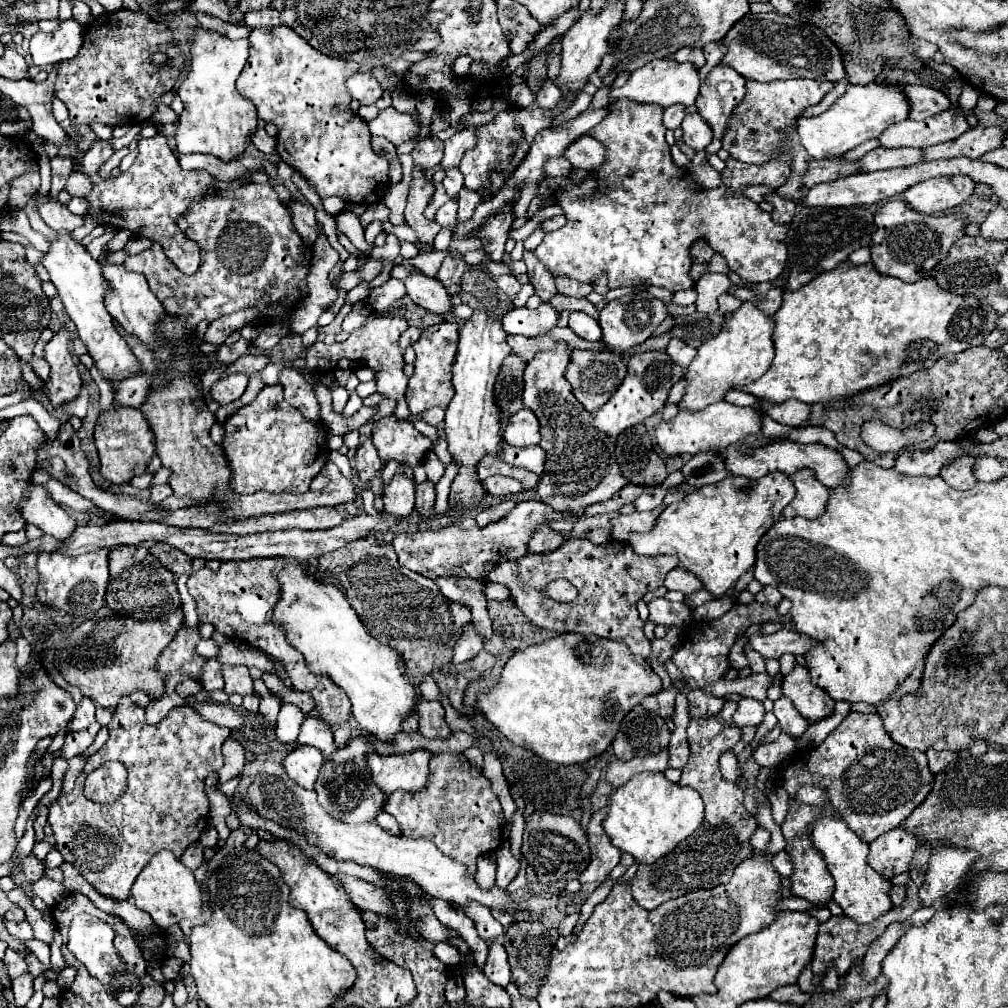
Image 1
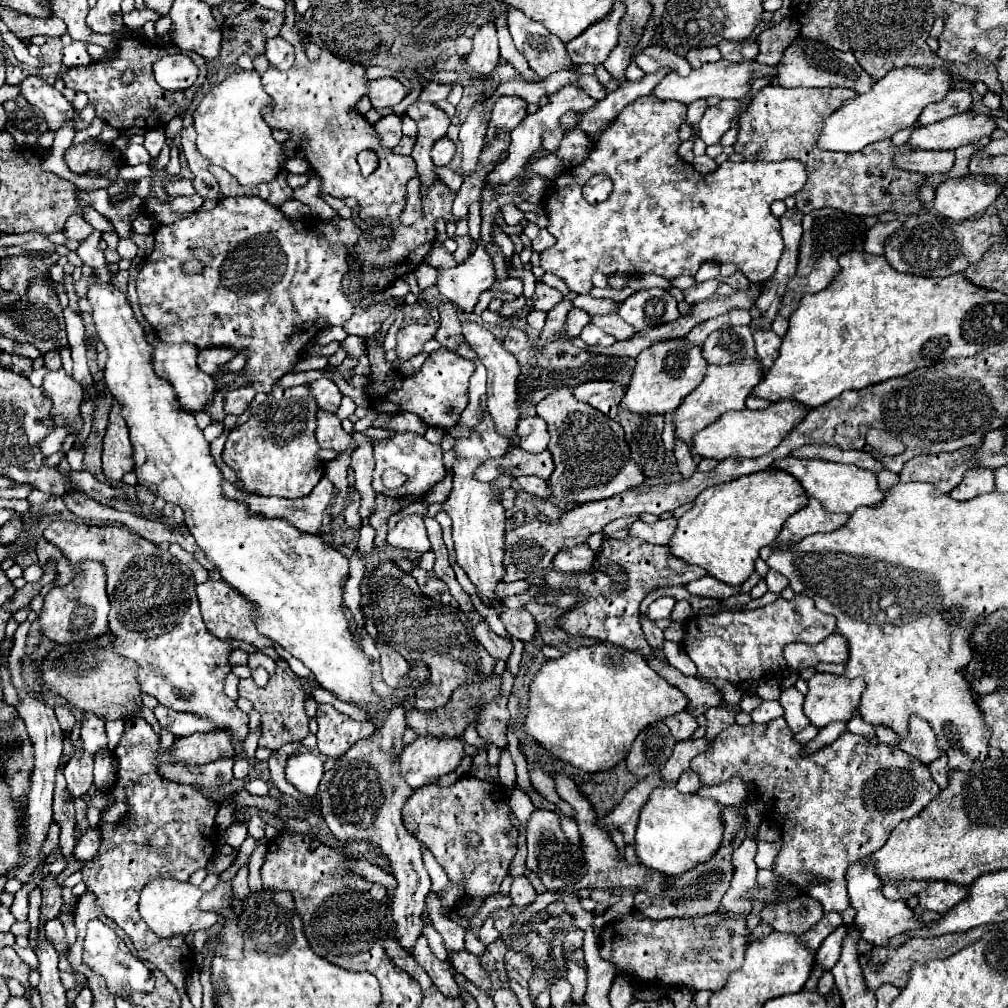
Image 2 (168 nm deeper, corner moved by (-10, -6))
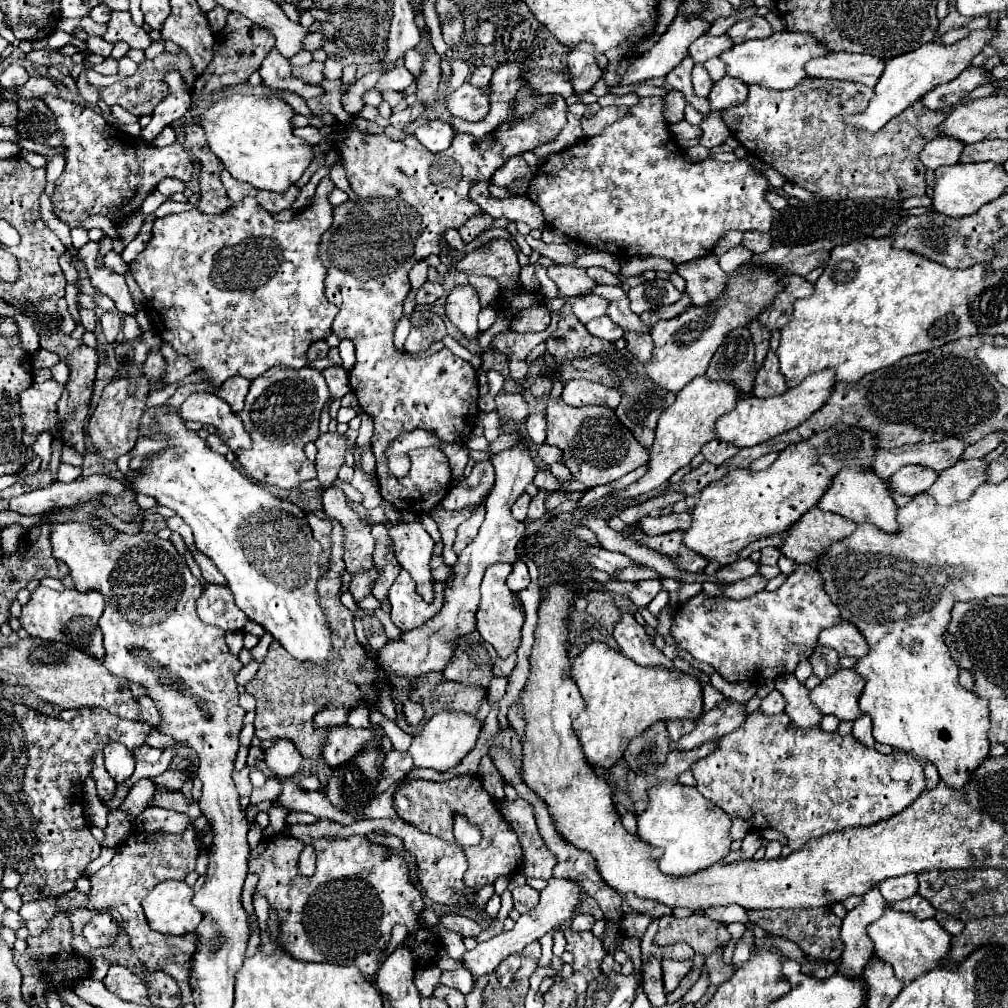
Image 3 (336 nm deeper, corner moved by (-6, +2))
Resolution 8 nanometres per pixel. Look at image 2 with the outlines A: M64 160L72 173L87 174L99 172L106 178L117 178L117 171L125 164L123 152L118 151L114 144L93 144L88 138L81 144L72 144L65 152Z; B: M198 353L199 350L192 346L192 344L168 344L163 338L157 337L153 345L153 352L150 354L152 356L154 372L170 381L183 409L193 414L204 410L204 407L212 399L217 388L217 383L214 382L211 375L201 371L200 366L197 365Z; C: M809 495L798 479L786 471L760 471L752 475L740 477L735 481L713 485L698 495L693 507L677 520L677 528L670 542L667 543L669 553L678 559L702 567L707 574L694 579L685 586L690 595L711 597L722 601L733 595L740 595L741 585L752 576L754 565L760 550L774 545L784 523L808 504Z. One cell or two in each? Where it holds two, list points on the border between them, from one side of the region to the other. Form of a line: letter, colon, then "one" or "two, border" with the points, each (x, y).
A: one
B: one
C: two, border (707, 574), (728, 584), (740, 586)

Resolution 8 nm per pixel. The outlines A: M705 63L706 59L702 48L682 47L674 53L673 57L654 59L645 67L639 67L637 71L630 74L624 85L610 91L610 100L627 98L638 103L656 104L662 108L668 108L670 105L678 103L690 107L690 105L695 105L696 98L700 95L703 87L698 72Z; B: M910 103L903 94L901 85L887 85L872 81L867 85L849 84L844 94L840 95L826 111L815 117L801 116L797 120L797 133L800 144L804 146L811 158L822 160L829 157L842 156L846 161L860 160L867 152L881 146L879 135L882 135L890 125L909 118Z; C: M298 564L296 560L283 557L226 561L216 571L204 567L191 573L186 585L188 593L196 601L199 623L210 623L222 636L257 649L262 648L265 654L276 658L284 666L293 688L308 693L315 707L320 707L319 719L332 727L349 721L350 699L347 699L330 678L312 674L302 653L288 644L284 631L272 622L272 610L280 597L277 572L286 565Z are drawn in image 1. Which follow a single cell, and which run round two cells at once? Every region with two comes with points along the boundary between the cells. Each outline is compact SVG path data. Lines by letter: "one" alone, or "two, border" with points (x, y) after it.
A: two, border (671, 57), (679, 62), (690, 61), (698, 70)
B: two, border (878, 138), (876, 136), (869, 138), (848, 150), (842, 156)
C: one

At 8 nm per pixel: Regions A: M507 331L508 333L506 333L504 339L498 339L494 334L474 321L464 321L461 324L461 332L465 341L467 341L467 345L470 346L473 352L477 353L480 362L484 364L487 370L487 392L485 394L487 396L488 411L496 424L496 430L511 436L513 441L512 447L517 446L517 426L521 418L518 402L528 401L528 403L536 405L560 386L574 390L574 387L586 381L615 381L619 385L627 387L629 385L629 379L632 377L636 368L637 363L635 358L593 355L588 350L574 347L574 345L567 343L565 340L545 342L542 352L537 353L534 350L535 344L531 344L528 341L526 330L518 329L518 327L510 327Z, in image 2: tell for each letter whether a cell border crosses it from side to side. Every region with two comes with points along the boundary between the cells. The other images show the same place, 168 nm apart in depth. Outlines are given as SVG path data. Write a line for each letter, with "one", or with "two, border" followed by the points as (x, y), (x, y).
A: two, border (502, 339), (501, 344), (513, 356), (519, 367), (519, 373), (515, 381), (517, 402)

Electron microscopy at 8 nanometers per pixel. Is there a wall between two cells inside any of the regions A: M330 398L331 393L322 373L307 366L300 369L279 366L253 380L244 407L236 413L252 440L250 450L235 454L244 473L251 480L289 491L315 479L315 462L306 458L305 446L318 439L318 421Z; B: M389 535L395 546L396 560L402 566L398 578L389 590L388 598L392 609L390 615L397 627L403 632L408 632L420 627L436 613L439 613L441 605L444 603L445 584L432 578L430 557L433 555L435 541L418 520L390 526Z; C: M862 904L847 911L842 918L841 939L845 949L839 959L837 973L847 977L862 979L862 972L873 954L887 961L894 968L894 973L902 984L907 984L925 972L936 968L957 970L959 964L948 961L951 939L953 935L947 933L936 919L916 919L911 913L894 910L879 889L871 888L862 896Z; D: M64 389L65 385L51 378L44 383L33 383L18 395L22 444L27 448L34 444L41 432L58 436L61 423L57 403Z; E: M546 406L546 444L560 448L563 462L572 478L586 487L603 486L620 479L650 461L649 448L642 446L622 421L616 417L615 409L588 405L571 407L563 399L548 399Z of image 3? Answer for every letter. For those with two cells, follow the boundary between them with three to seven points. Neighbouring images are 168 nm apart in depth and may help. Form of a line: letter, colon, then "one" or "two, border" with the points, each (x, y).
A: one
B: two, border (402, 569), (411, 577), (415, 592), (426, 601), (433, 600), (433, 580)
C: two, border (889, 904), (883, 913), (866, 928), (875, 953)
D: one
E: one

